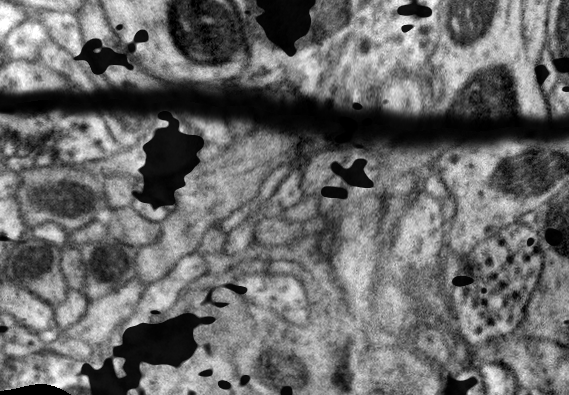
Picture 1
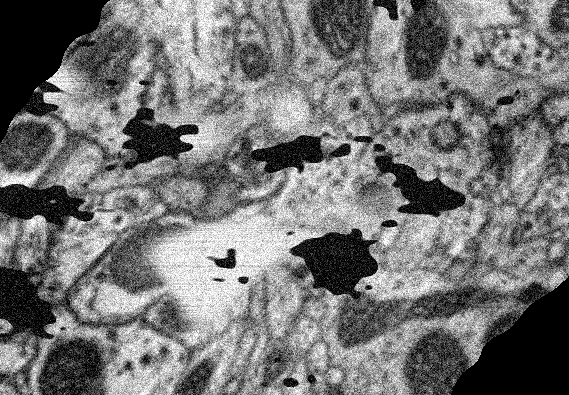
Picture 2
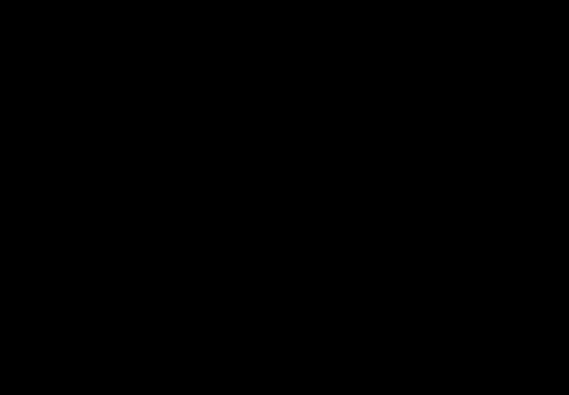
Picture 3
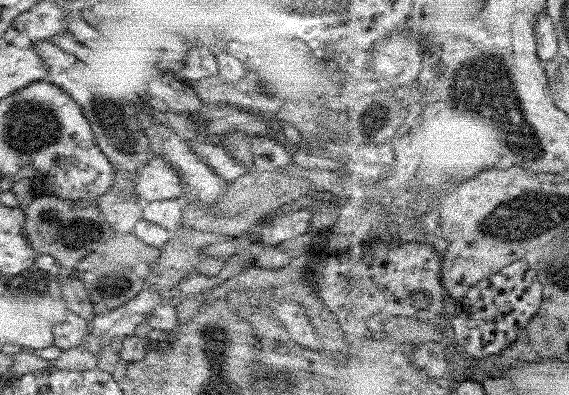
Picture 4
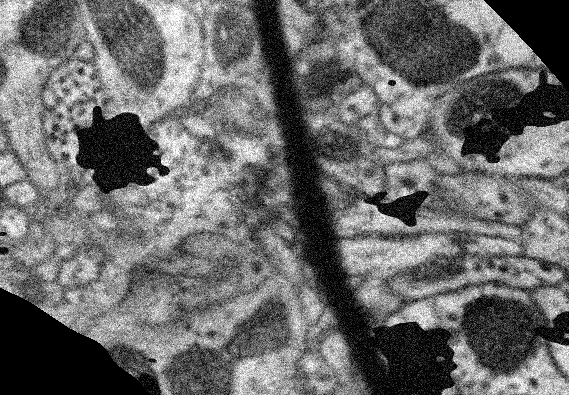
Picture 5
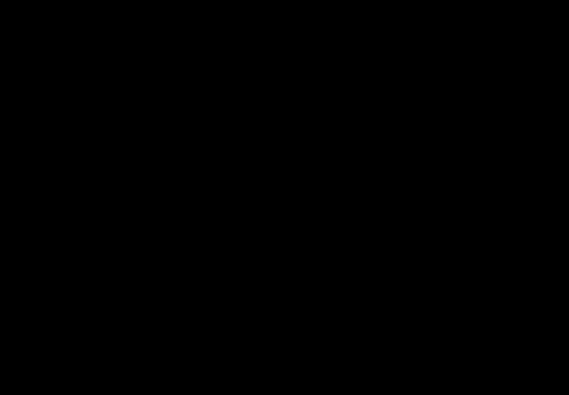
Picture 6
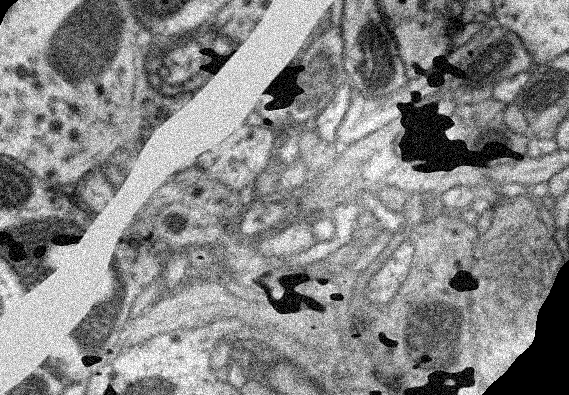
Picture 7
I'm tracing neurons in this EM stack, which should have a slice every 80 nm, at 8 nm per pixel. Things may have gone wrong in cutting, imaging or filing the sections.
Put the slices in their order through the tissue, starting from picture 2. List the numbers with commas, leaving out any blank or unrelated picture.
2, 5, 4, 1, 7

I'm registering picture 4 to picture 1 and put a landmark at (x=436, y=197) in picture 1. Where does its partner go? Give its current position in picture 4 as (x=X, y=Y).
(x=434, y=241)

